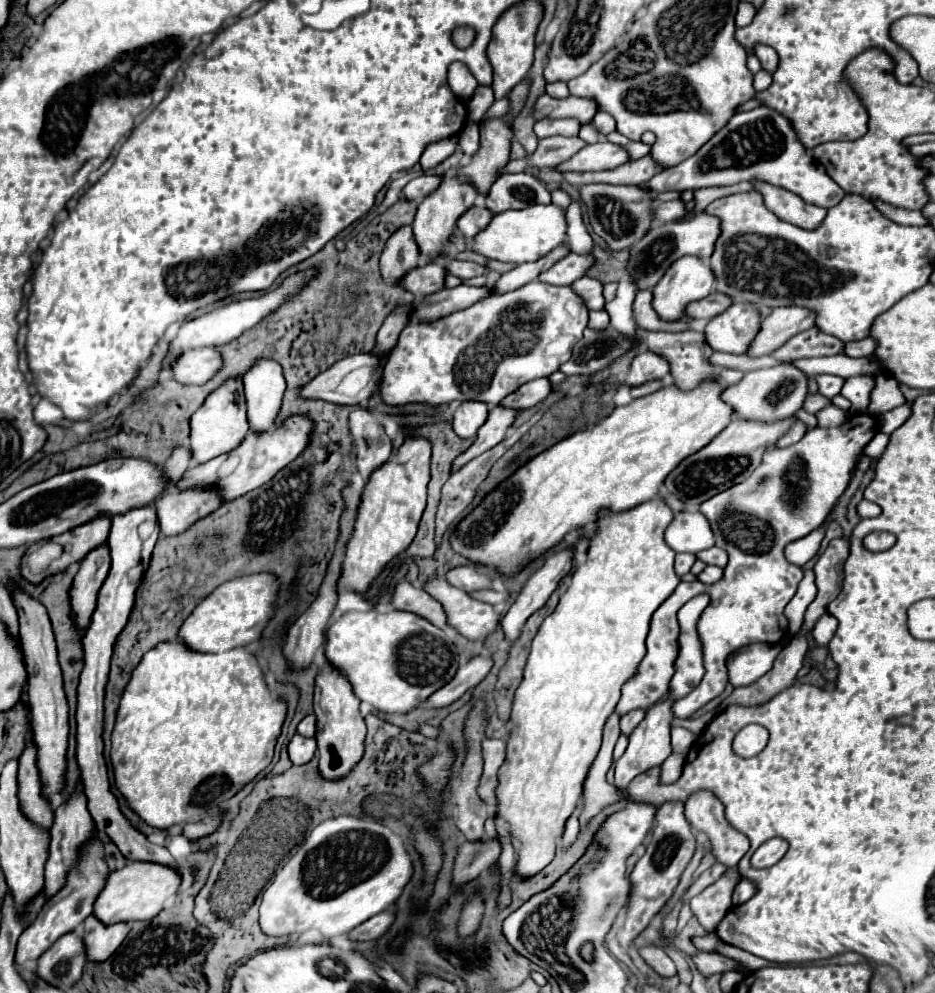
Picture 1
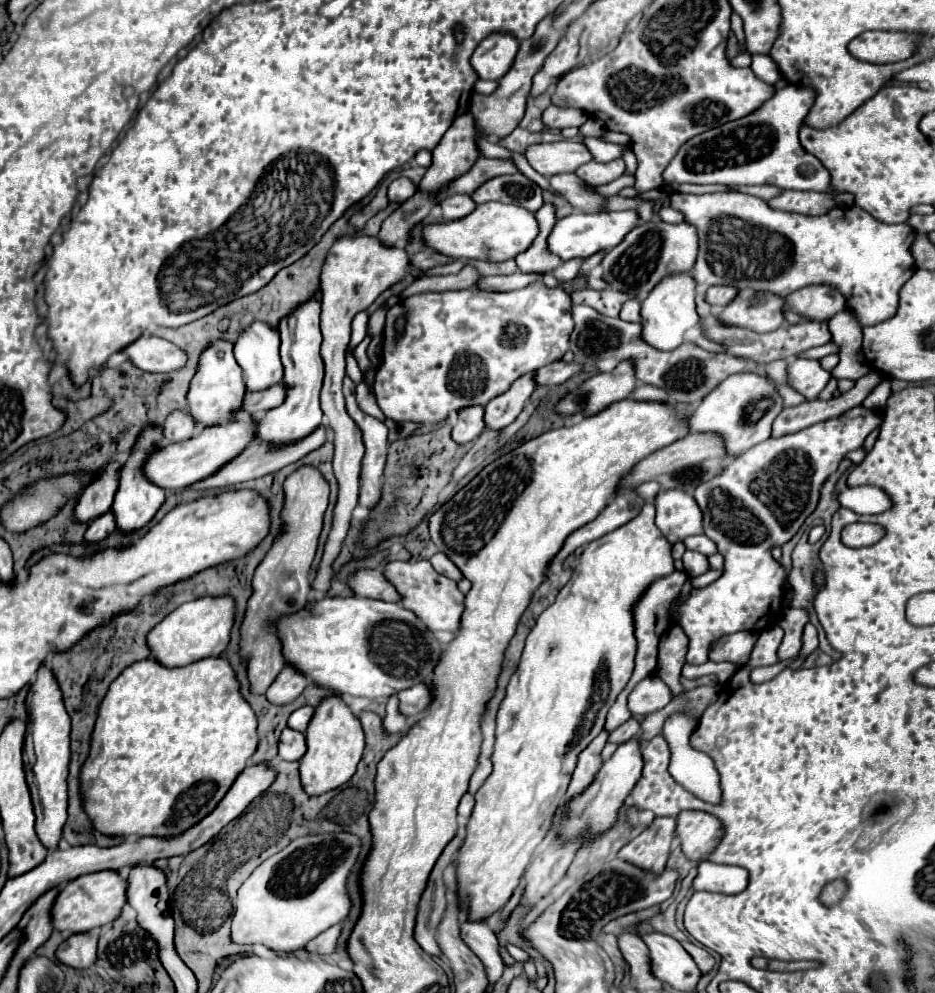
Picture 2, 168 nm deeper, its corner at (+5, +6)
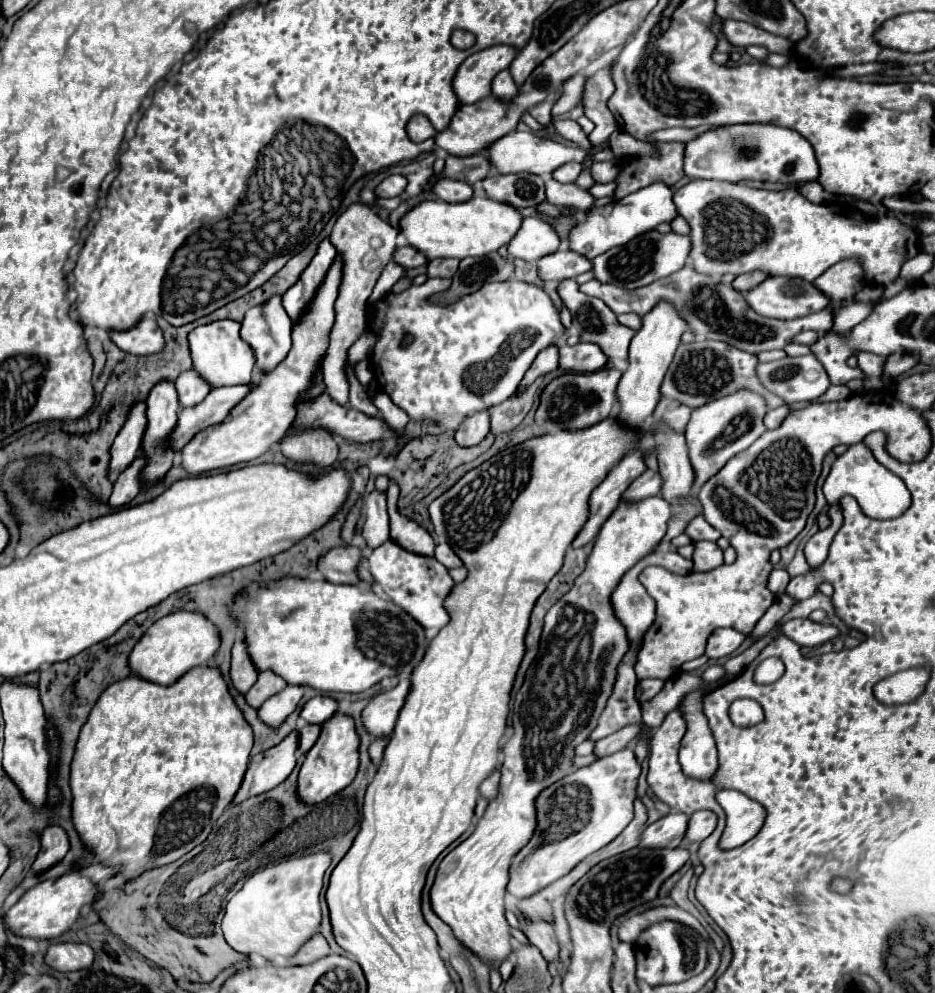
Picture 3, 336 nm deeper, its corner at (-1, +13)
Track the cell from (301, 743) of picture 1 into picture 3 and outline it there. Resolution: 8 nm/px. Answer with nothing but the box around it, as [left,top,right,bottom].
[299,724,321,752]

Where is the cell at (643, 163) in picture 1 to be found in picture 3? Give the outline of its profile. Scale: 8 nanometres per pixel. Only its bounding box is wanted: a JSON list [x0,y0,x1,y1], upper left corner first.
[591,159,619,184]

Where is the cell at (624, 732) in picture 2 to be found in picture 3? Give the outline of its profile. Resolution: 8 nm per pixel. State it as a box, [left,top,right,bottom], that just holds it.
[595,726,643,756]

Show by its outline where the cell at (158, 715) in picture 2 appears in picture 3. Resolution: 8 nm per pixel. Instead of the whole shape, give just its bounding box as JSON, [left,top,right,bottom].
[71,668,253,882]

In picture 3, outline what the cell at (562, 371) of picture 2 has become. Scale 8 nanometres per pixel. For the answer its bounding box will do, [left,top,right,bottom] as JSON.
[559,342,607,372]

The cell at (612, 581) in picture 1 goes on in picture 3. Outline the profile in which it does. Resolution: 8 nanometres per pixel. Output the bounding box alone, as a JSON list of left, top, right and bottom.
[431,496,671,964]

